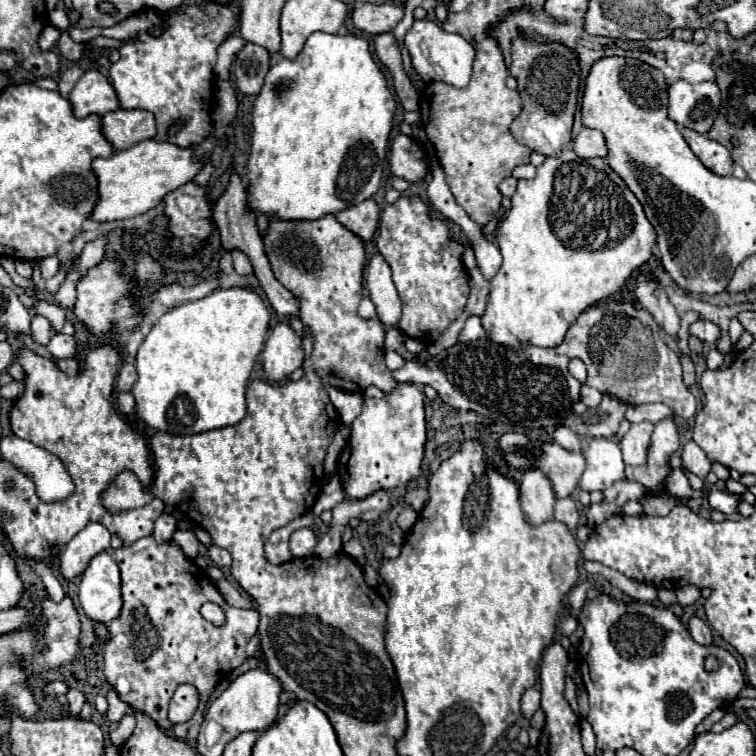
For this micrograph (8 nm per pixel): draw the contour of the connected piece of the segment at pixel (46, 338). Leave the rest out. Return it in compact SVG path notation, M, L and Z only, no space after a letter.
M37 315L37 317L31 319L31 337L33 337L35 343L39 343L39 345L45 347L51 341L53 335L55 335L55 331L53 331L49 319L45 319L41 315Z

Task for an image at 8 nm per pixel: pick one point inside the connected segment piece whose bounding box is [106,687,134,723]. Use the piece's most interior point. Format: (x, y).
(117, 709)

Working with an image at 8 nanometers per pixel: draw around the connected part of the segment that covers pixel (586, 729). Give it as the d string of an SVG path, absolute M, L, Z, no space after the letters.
M581 719L581 737L583 737L585 753L593 755L595 753L595 733L593 733L593 729L591 729L587 719Z

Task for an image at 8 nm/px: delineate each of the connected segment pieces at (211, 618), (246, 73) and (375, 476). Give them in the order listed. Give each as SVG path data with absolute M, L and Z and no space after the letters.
M213 603L201 605L201 615L213 625L225 625L225 613L219 605L213 605Z
M247 43L235 59L235 83L245 95L257 95L263 87L263 79L269 71L269 51L261 45Z
M399 383L383 399L365 399L361 415L351 423L349 443L339 455L337 475L351 499L369 497L383 487L401 487L423 475L425 395L413 383Z

